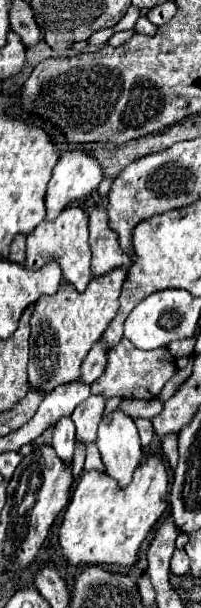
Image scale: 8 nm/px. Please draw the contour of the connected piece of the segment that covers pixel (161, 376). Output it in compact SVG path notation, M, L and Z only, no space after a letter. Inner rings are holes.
M124 337L108 351L106 371L100 379L92 383L92 393L102 395L106 399L110 397L130 397L130 399L144 399L144 401L150 401L150 397L160 399L162 387L176 373L178 373L178 367L174 363L174 357L168 353L168 349L160 347L154 351L140 351Z

